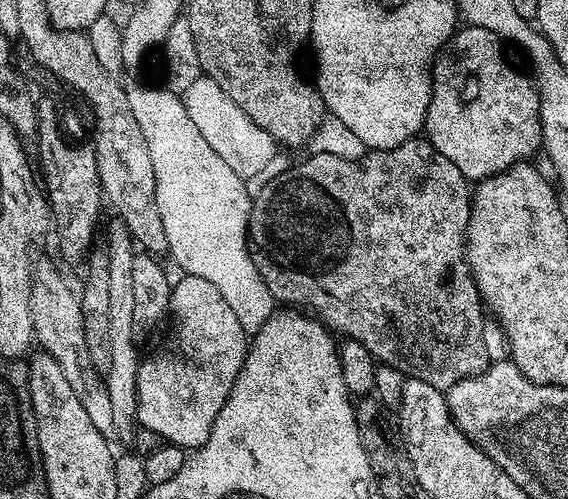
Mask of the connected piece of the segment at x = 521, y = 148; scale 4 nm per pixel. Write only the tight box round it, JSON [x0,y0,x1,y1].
[423,24,542,180]

